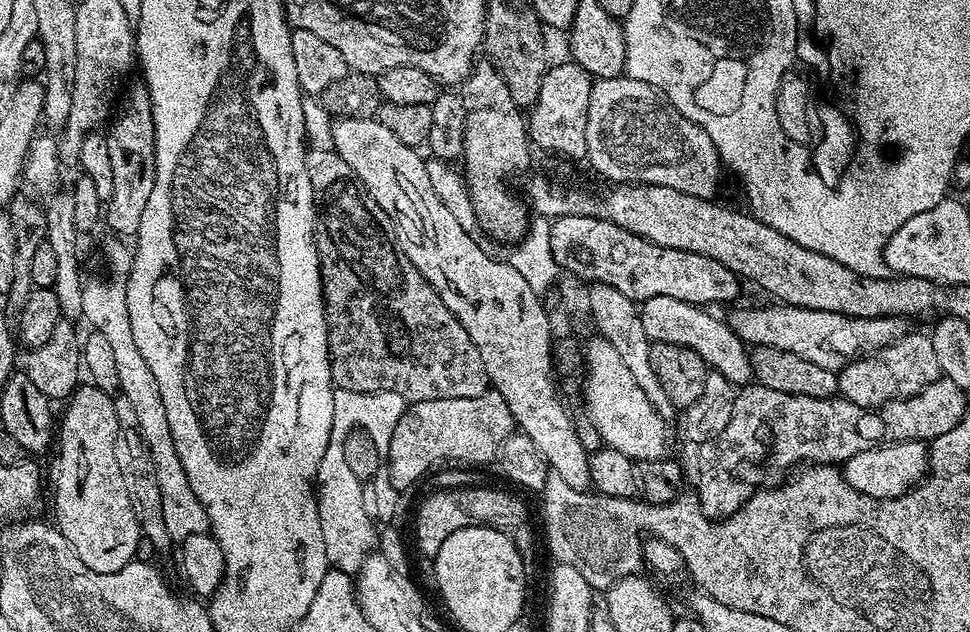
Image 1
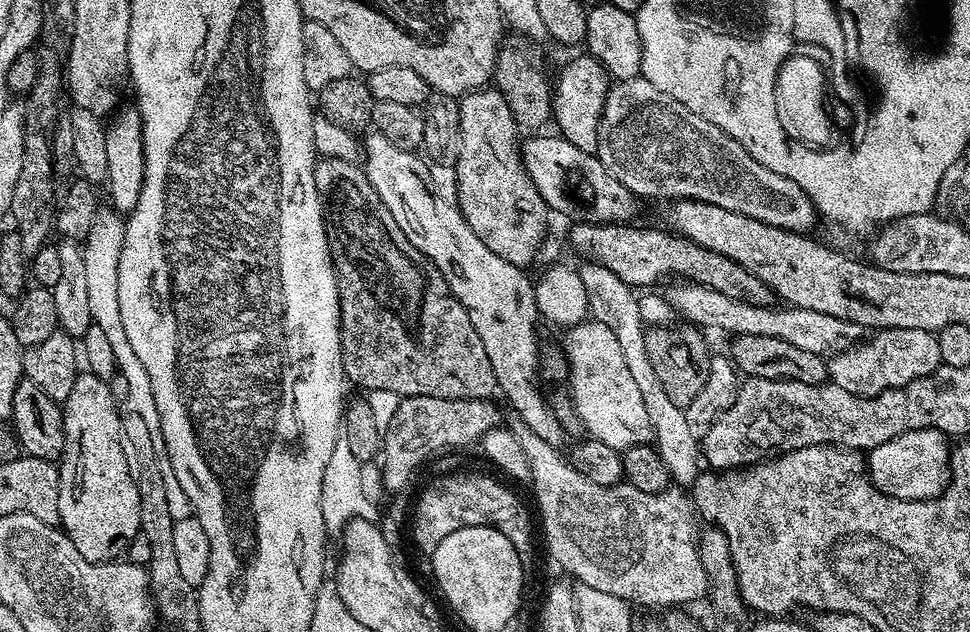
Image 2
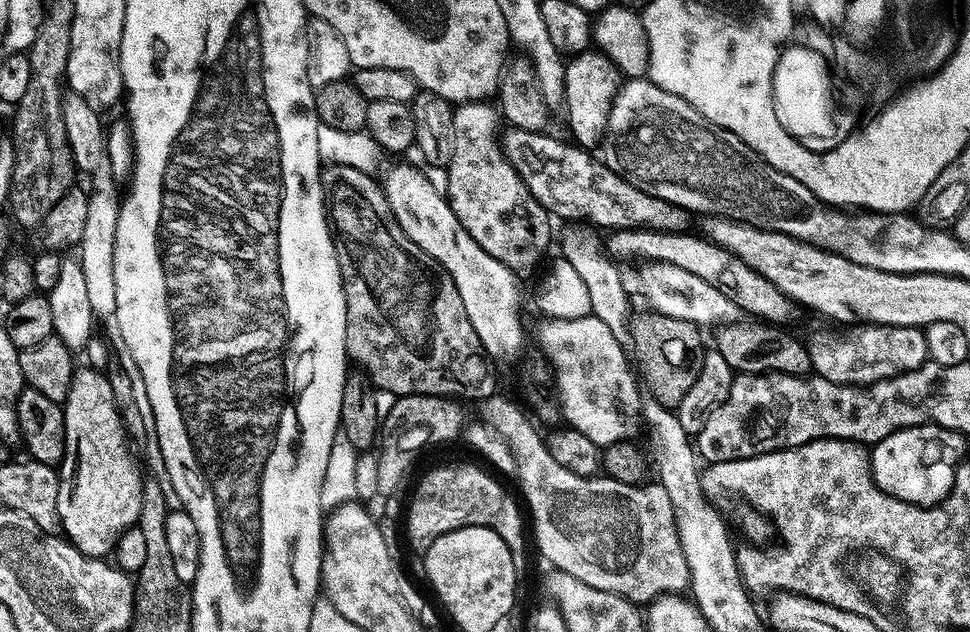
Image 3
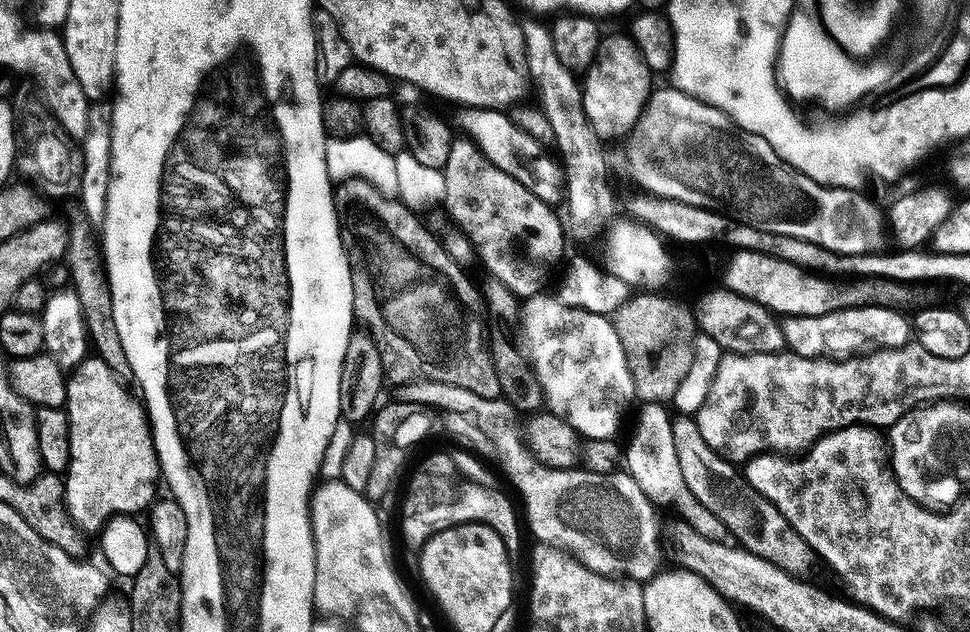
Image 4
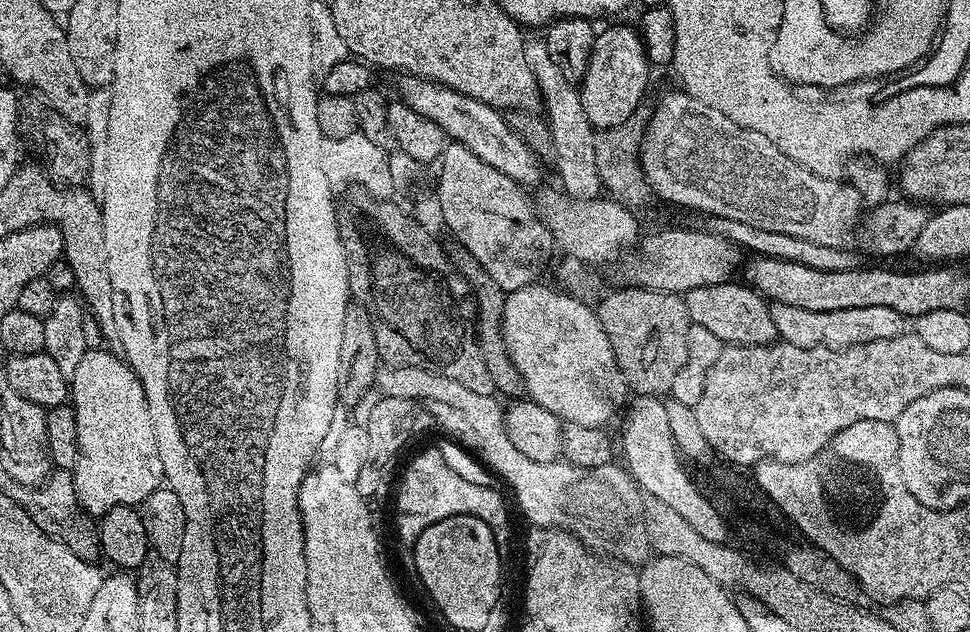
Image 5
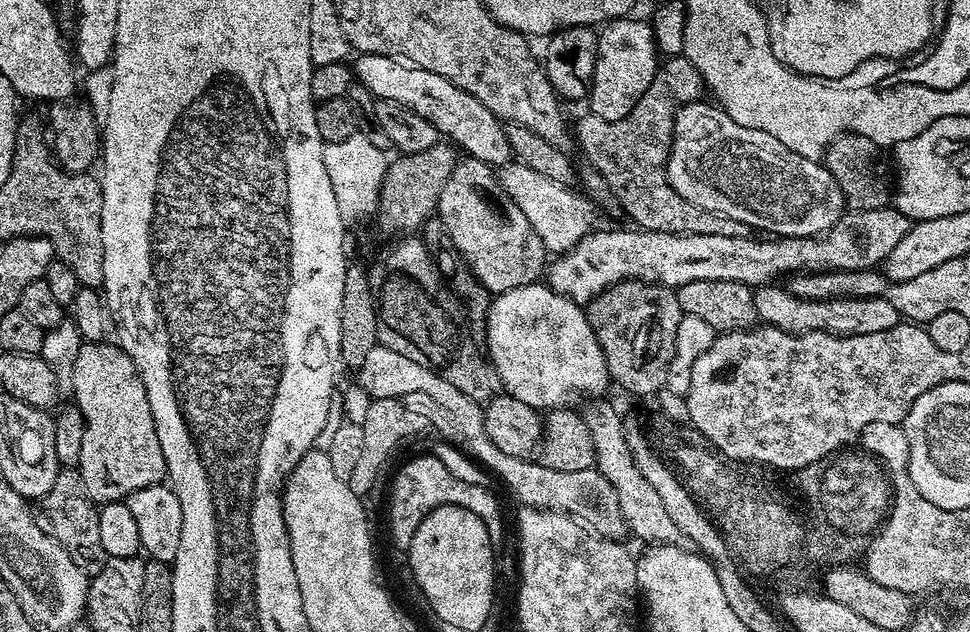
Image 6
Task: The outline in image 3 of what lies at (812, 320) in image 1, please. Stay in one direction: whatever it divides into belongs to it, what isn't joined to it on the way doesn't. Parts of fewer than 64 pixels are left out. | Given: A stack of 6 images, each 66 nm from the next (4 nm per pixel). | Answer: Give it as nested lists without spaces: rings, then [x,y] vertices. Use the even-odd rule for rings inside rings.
[[[644,262],[641,265],[632,276],[632,284],[630,280],[631,291],[644,296],[645,302],[648,303],[645,305],[651,306],[658,314],[697,326],[735,324],[741,319],[739,306],[730,302],[730,298],[726,298],[726,294],[722,294],[718,286],[710,286],[710,282],[698,278],[698,274],[690,274],[690,270],[682,270],[682,266],[673,264]]]

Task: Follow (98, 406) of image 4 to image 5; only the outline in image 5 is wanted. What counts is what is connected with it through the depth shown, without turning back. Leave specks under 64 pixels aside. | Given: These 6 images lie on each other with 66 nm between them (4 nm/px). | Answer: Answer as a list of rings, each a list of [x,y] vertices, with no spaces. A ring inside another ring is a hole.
[[[93,347],[78,363],[70,380],[70,403],[76,411],[78,426],[76,465],[70,471],[76,501],[92,518],[101,518],[116,506],[139,506],[165,483],[162,454],[158,454],[158,438],[144,387],[132,371],[131,364],[121,359],[117,353],[116,356],[112,352],[103,352],[102,349]]]

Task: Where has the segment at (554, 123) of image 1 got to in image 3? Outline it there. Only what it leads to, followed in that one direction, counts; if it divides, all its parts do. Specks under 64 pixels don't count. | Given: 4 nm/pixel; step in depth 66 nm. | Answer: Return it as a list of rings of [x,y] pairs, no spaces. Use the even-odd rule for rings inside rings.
[[[599,50],[581,52],[579,56],[573,56],[567,61],[564,69],[564,108],[566,113],[568,112],[568,128],[572,131],[571,139],[585,150],[595,149],[595,144],[597,147],[603,141],[608,130],[608,115],[622,83],[619,71],[621,72],[621,69],[616,61]]]

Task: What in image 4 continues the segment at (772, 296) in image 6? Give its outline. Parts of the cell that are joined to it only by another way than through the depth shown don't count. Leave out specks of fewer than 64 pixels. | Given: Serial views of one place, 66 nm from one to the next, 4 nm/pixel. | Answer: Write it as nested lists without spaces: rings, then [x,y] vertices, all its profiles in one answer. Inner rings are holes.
[[[878,304],[861,306],[841,306],[830,314],[817,316],[785,316],[782,320],[784,342],[791,353],[802,358],[819,360],[851,360],[867,356],[882,348],[901,348],[913,339],[914,333],[909,317],[892,306]]]

